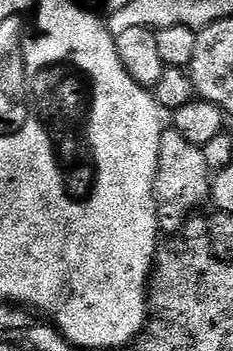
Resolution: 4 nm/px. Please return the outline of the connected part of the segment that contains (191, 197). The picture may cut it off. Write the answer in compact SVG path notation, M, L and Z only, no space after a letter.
M167 128L162 131L155 190L158 229L162 233L177 233L185 219L197 211L205 200L208 201L212 191L212 177L205 151L200 145L187 142L177 129Z

